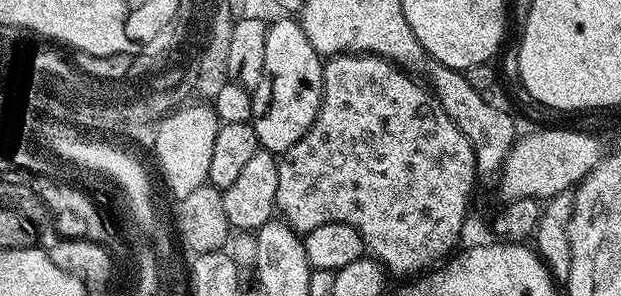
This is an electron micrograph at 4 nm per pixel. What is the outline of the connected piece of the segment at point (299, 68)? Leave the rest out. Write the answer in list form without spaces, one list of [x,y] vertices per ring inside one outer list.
[[[299,20],[272,21],[266,35],[266,90],[268,89],[268,106],[264,113],[253,112],[250,123],[254,127],[254,135],[258,135],[260,147],[268,153],[277,155],[284,153],[314,123],[322,103],[322,79],[324,78],[324,61],[321,54],[306,39],[306,31],[302,31]]]

